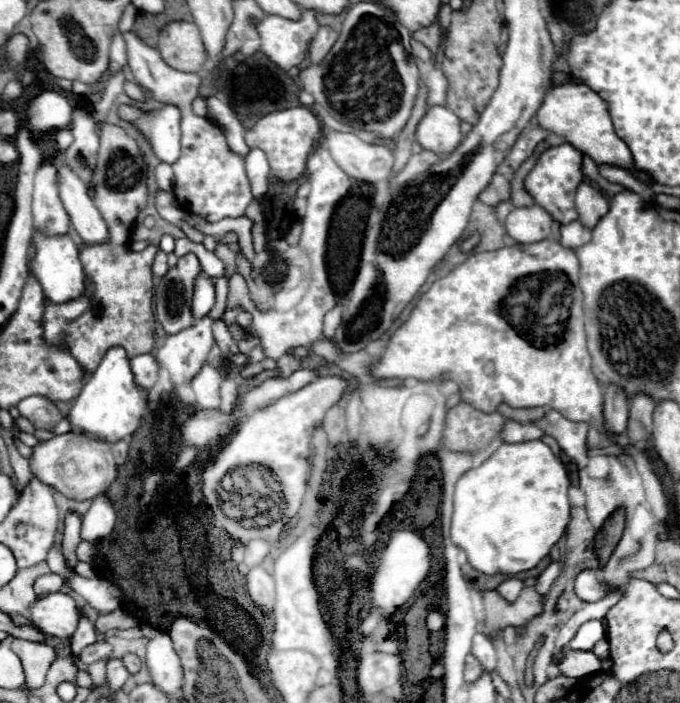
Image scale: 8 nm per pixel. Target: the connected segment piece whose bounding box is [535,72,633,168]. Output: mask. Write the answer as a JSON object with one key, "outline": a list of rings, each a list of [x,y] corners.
{"outline":[[[555,72],[555,82],[559,82],[559,86],[547,92],[547,98],[543,98],[543,106],[535,114],[537,126],[543,126],[543,130],[555,132],[557,136],[565,138],[577,150],[591,156],[597,164],[631,168],[633,166],[631,152],[625,146],[625,142],[619,140],[617,134],[613,132],[607,102],[599,94],[595,94],[589,86],[573,82],[567,72]]]}

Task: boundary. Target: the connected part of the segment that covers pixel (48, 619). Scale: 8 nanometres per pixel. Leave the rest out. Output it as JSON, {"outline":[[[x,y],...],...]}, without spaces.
{"outline":[[[55,592],[33,604],[31,620],[47,636],[67,638],[73,636],[79,626],[79,608],[73,596]]]}

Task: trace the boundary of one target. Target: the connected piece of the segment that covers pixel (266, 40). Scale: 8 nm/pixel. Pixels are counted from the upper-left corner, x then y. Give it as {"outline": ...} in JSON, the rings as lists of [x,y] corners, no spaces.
{"outline":[[[305,10],[299,22],[265,16],[263,22],[257,24],[257,30],[261,34],[261,52],[289,72],[305,60],[309,42],[317,32],[317,20],[313,10]]]}

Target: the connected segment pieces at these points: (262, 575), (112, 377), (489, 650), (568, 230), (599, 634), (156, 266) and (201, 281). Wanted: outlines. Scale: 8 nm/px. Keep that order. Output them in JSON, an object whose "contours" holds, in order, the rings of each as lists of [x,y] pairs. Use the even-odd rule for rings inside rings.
{"contours":[[[[255,566],[249,570],[249,574],[245,578],[247,578],[249,596],[253,598],[253,602],[257,606],[261,606],[265,612],[271,612],[273,602],[275,602],[275,580],[273,580],[273,576],[263,566]]],[[[113,346],[107,350],[97,370],[87,376],[85,386],[81,394],[75,398],[67,418],[71,422],[73,432],[91,434],[105,442],[119,442],[131,436],[139,428],[147,412],[149,412],[147,396],[145,396],[145,390],[135,384],[127,352],[121,346]]],[[[477,632],[473,636],[473,656],[481,662],[481,666],[485,670],[495,670],[495,662],[497,662],[495,648],[493,648],[491,640],[483,632]]],[[[577,220],[567,226],[561,226],[561,246],[565,248],[579,248],[587,244],[589,238],[591,238],[591,230],[587,230],[587,226],[583,226]]],[[[599,620],[587,622],[579,628],[575,638],[569,642],[569,648],[573,648],[573,650],[591,650],[595,646],[595,642],[601,640],[603,636],[605,636],[605,628]]],[[[159,250],[157,256],[155,256],[155,262],[153,262],[153,274],[163,276],[167,270],[169,270],[167,268],[167,254],[163,250]]],[[[201,274],[195,282],[195,296],[193,296],[193,318],[199,320],[203,316],[209,314],[211,306],[215,304],[215,288],[213,288],[213,280],[207,278],[205,274]]]]}

